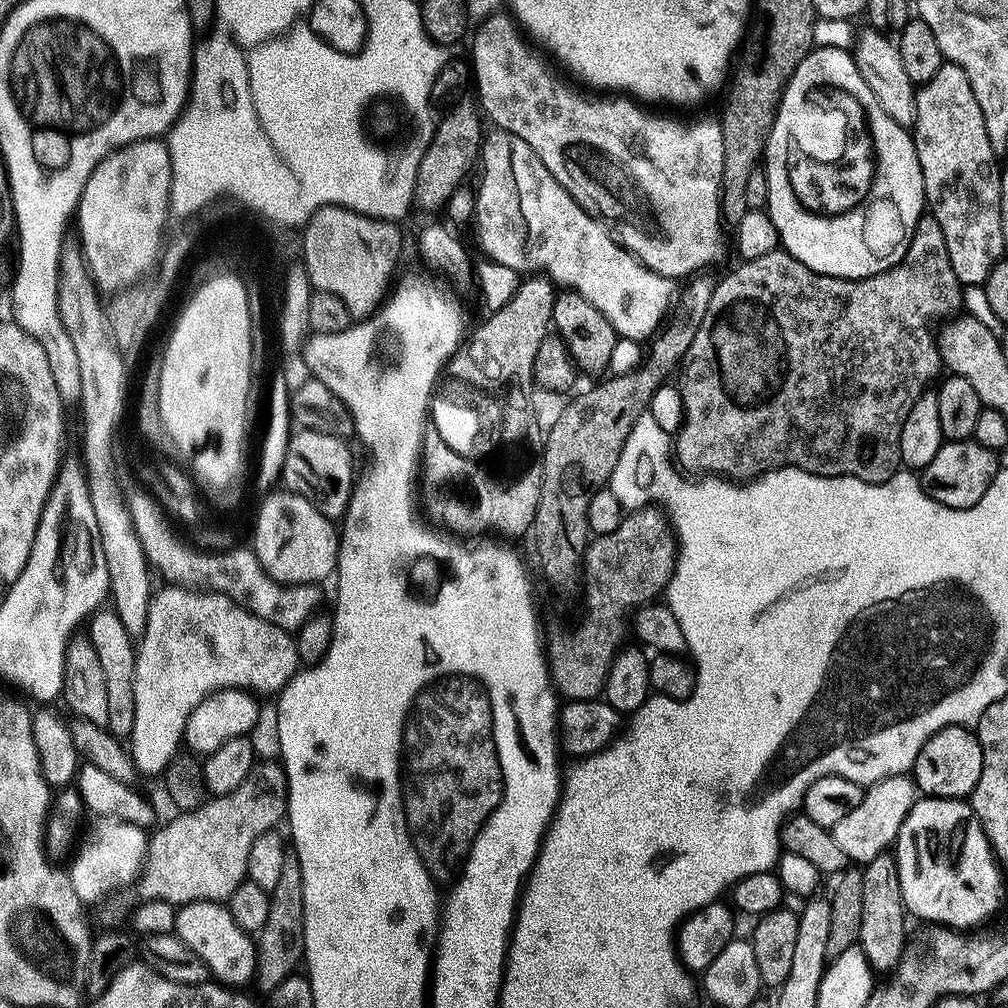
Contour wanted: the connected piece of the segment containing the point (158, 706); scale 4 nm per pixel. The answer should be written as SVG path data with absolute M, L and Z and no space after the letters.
M164 586L164 589L157 591L151 599L149 606L148 625L146 626L143 639L139 641L138 651L136 653L136 681L134 682L134 698L136 699L136 715L134 716L134 730L130 737L130 751L132 760L136 764L136 771L141 777L158 776L163 777L165 772L171 766L174 757L181 751L185 743L184 731L188 725L188 719L194 714L194 710L209 696L215 692L227 692L235 690L237 692L251 692L257 697L263 696L275 697L283 692L287 684L296 677L296 673L301 671L302 663L300 661L297 641L293 633L283 632L278 626L271 625L270 622L263 621L262 618L250 614L242 606L238 606L230 598L219 596L217 592L194 592L191 588L177 588L175 586Z

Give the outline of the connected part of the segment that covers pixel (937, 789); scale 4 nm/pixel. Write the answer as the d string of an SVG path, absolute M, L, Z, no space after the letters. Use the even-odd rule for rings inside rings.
M950 726L926 746L922 746L922 754L918 754L918 762L914 769L914 779L921 797L942 798L943 800L967 801L978 786L978 778L982 778L984 751L980 745L979 735L968 726Z

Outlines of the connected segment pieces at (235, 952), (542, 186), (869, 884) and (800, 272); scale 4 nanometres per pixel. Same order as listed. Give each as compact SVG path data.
M186 904L176 913L175 935L180 937L202 962L206 962L209 973L221 985L227 986L233 990L247 989L247 984L251 985L256 979L256 943L257 941L247 932L244 932L238 923L234 922L229 909L224 904Z
M517 139L513 141L507 162L512 167L514 182L517 183L519 205L522 206L529 230L528 246L535 263L540 263L546 274L554 274L556 254L560 250L568 250L568 290L577 292L598 309L610 322L610 326L614 326L620 340L651 341L665 327L677 303L677 281L654 274L635 256L631 256L597 220L590 218L590 214L586 214L586 210L574 202L572 195L557 182L550 170L546 170L546 166L542 166L542 158L538 158L538 154L534 154L526 142Z
M884 853L863 869L864 907L862 930L859 945L871 962L873 971L891 975L895 973L904 959L906 949L907 908L902 898L901 878L897 862L891 853Z
M931 214L925 215L903 262L889 272L865 280L823 276L783 250L767 253L765 257L749 260L740 266L741 268L734 269L724 281L721 279L717 283L710 310L706 310L706 318L698 330L698 338L694 338L694 346L690 346L678 372L678 389L684 400L686 413L683 428L674 440L674 456L679 467L688 474L711 474L713 477L727 478L733 482L758 480L767 472L777 472L780 468L800 468L804 472L826 478L853 476L867 484L890 482L902 468L900 447L906 418L910 418L910 410L914 410L925 392L941 379L940 371L943 373L946 368L944 359L940 356L940 345L934 328L932 332L932 323L935 320L944 322L955 317L964 304L965 289L958 274L954 274L954 266L950 266L950 250L946 250L946 234L942 234L942 226L938 226Z

